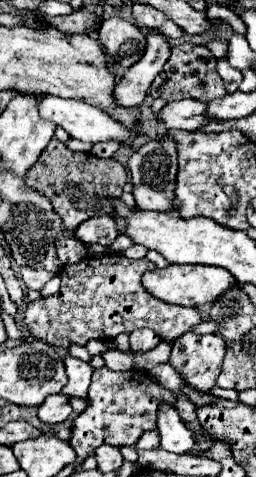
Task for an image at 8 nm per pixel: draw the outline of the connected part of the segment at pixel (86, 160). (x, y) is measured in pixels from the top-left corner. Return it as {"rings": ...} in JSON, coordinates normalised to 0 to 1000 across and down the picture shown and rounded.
{"rings":[[[211,289],[172,310],[156,335],[109,356],[102,386],[164,403],[234,449],[258,482],[250,503],[227,512],[227,541],[242,553],[297,553],[336,537],[336,520],[313,503],[289,499],[289,478],[344,457],[438,449],[438,432],[414,415],[477,411],[477,394],[492,386],[492,352],[445,331],[383,331],[367,323],[281,319],[227,289]]]}

